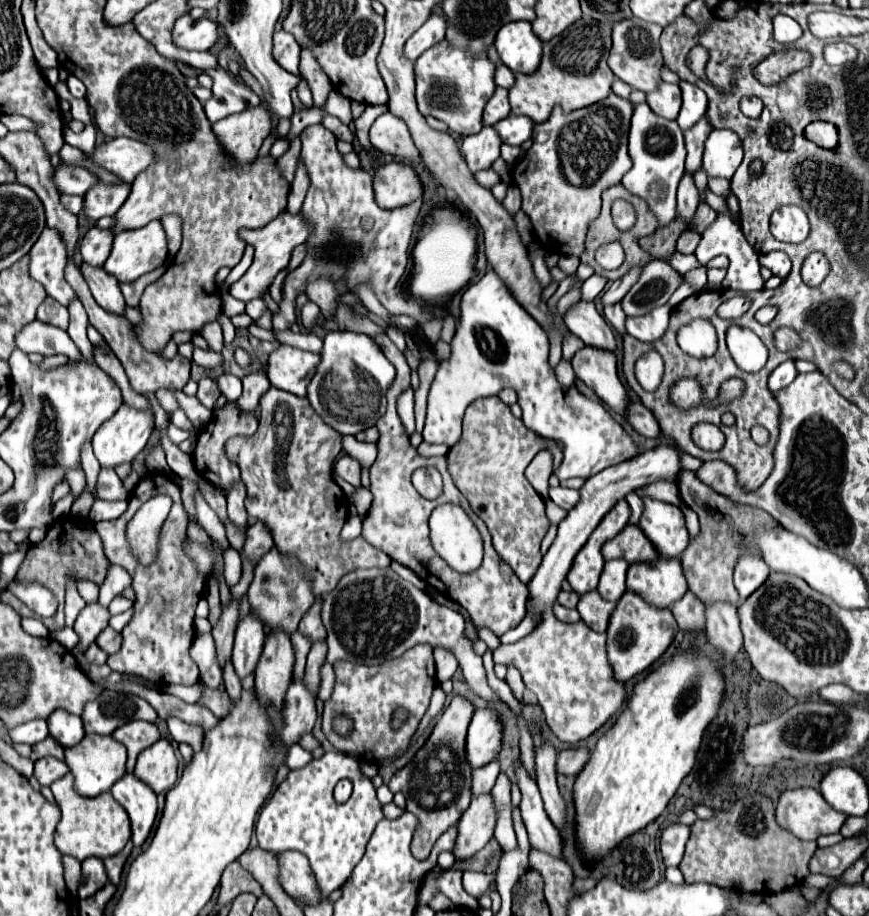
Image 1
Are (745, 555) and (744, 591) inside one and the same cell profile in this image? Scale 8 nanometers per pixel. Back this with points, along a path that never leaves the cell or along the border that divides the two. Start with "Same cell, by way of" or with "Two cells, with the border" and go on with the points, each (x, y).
Same cell, by way of (758, 579)

